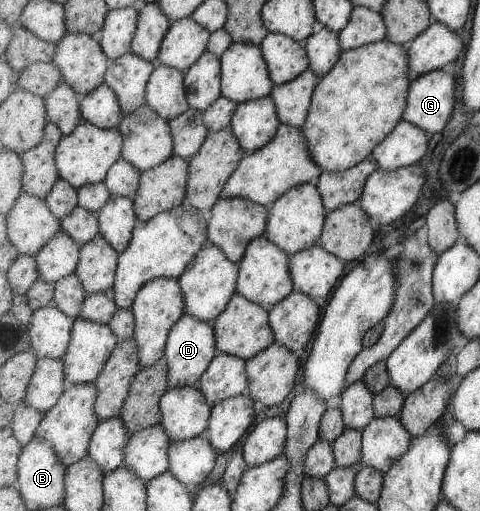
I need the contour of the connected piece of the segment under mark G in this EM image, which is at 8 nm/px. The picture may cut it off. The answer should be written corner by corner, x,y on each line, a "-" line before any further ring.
448,69
434,70
414,78
403,119
428,133
444,131
458,103
458,81

